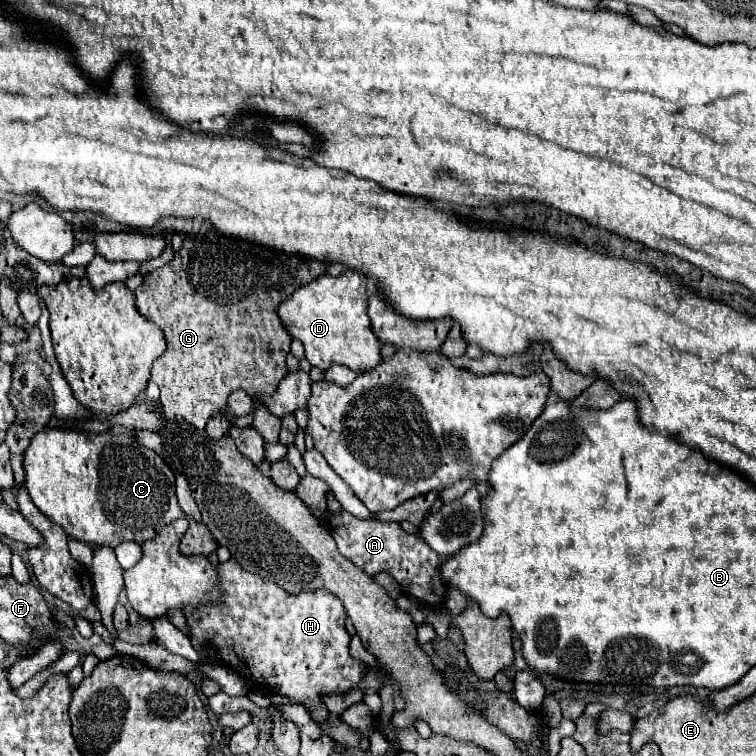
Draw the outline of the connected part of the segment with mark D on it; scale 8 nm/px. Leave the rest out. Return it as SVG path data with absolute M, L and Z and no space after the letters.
M343 271L341 275L323 275L317 281L301 287L295 291L281 307L279 317L287 331L293 335L293 339L299 339L305 345L305 357L313 367L329 369L333 363L345 365L351 371L367 371L371 367L377 367L381 361L381 341L371 329L371 321L367 317L367 283L369 279L359 271Z

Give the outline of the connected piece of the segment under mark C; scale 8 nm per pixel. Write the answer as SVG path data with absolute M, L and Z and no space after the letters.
M43 429L39 431L33 439L31 439L31 445L27 447L25 451L25 487L33 499L33 503L57 525L63 527L63 531L77 539L77 541L83 541L83 543L89 543L89 545L109 545L109 547L117 547L119 543L123 541L135 541L135 543L143 543L151 537L155 537L165 525L173 523L175 519L183 517L183 509L179 507L177 503L177 497L175 497L175 473L169 469L169 465L153 451L153 449L147 449L143 447L133 433L129 431L105 431L105 433L93 433L93 431L75 431L75 429Z

